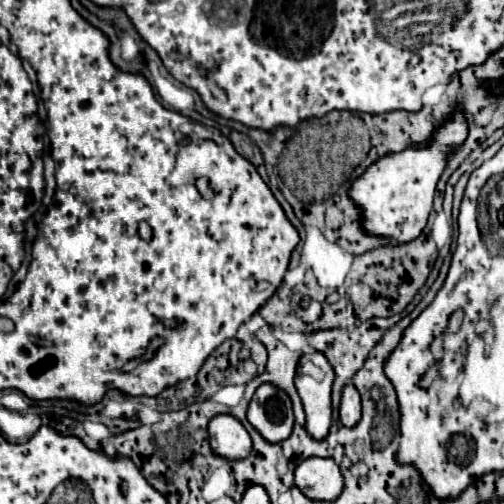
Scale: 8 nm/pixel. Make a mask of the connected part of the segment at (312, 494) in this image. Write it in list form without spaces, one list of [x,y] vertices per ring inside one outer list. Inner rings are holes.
[[[308,457],[294,471],[294,485],[314,501],[334,501],[342,493],[342,473],[334,459]]]

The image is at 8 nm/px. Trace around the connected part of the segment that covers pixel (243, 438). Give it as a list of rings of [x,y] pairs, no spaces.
[[[218,415],[208,425],[210,431],[210,447],[216,455],[236,461],[244,459],[252,451],[252,441],[248,431],[242,427],[238,419],[232,415]]]

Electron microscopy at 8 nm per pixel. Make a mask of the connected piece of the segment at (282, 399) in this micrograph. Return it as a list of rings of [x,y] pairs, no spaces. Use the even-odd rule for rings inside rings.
[[[270,383],[260,385],[248,407],[248,421],[256,431],[260,431],[260,435],[264,435],[264,439],[268,439],[268,443],[288,439],[294,425],[288,395]]]

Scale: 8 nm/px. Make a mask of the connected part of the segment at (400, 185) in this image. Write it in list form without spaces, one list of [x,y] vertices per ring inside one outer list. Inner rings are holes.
[[[456,109],[450,117],[434,129],[426,143],[412,143],[404,151],[388,153],[376,163],[368,165],[360,179],[352,181],[348,197],[362,211],[362,231],[372,237],[386,237],[396,243],[408,243],[416,239],[428,221],[432,211],[432,199],[436,183],[446,169],[448,157],[456,147],[462,147],[468,137],[468,121],[464,109]]]

